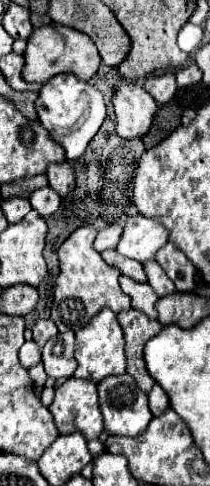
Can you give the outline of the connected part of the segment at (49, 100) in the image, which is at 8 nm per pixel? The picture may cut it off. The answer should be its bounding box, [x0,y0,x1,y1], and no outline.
[35,73,105,161]

